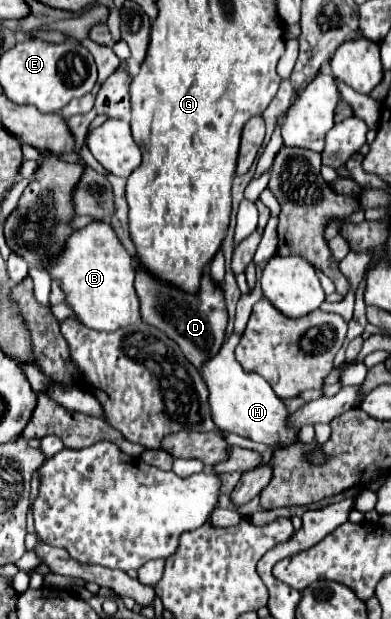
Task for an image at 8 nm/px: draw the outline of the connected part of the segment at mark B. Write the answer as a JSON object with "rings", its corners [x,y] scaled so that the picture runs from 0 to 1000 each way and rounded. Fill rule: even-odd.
{"rings":[[[256,357],[199,370],[174,386],[153,415],[113,425],[107,435],[123,438],[133,451],[153,451],[169,489],[194,502],[220,528],[246,535],[297,535],[358,519],[358,489],[343,470],[343,425],[297,383],[286,363]]]}

